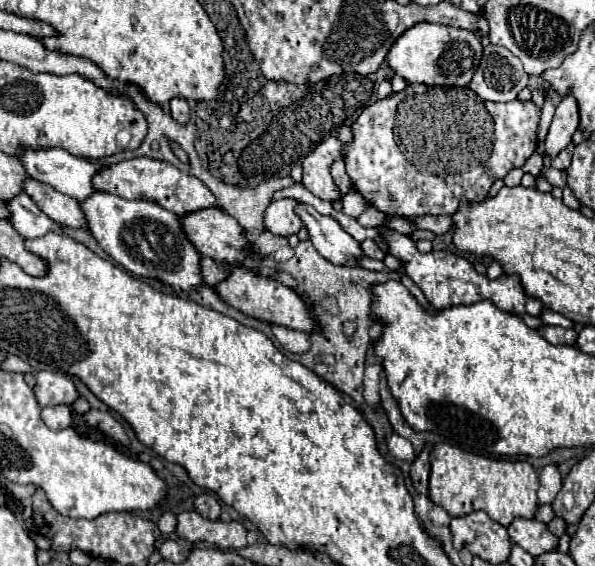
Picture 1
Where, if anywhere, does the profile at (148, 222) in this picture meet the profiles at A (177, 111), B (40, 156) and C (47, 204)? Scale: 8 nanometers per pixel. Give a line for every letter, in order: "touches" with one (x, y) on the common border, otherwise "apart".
A: apart
B: touches (87, 196)
C: touches (83, 214)

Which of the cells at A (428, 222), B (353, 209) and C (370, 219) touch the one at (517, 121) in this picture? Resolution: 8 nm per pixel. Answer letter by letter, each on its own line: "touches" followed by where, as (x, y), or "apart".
A: touches (430, 214)
B: touches (363, 196)
C: touches (378, 209)

